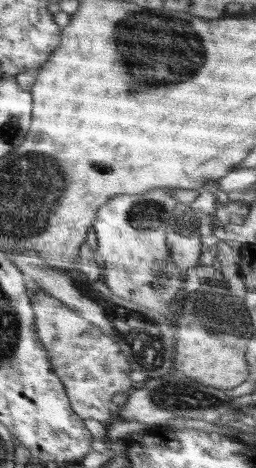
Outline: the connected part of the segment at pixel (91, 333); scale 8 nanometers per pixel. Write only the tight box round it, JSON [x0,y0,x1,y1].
[31,293,137,424]

